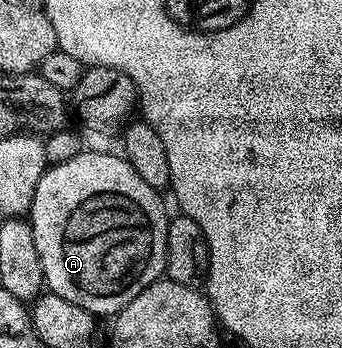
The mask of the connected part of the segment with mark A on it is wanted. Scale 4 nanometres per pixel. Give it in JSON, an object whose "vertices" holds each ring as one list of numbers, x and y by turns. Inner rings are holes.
{"vertices":[[83,151,76,155,76,159,68,159,68,163,52,165,43,173,40,183,36,183,34,198,30,204,28,220,32,227,32,235,36,239,36,251,40,255,40,267,42,268,42,280,48,286,49,292,58,293,60,299,74,301,76,307,84,307,95,315,107,313,113,314,115,311,125,307,140,291,144,291,146,285,152,284,155,279,161,278,164,273,164,254,166,251,166,226,167,222,162,221,162,201,159,190,148,187,125,156,117,155,113,157,110,153,90,153]]}

